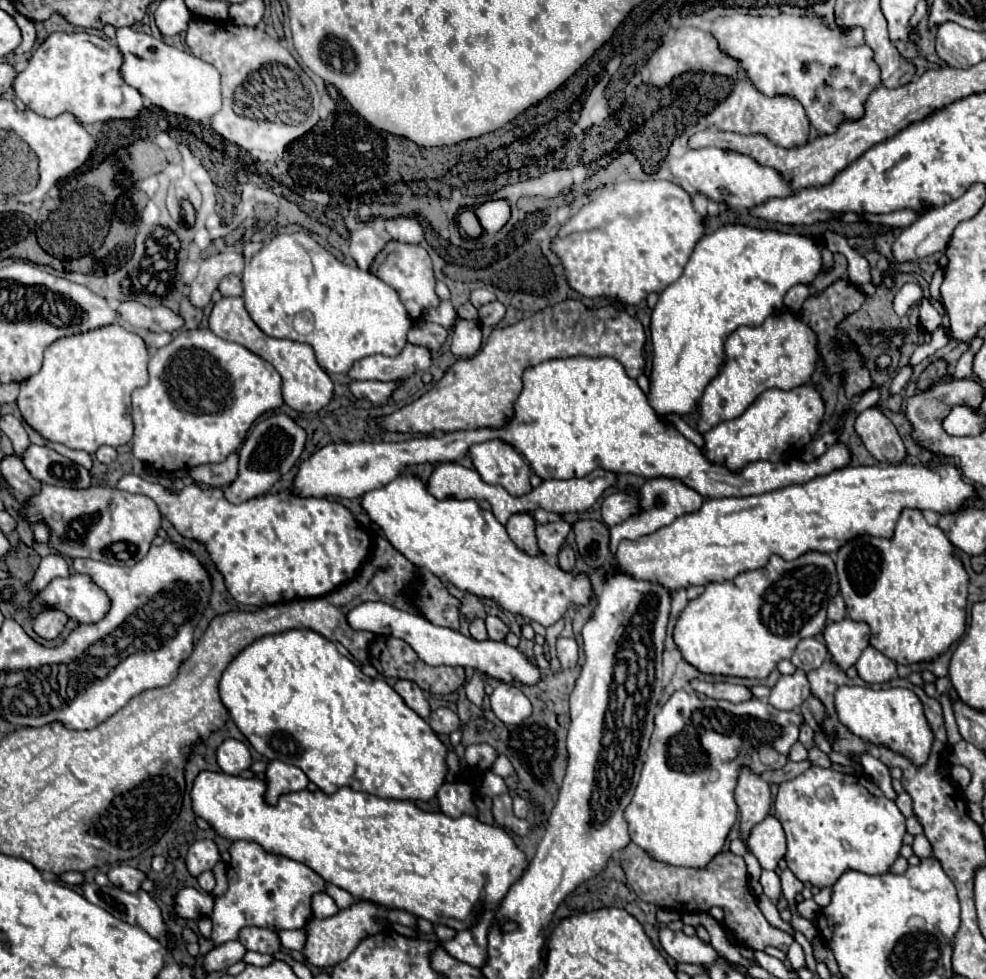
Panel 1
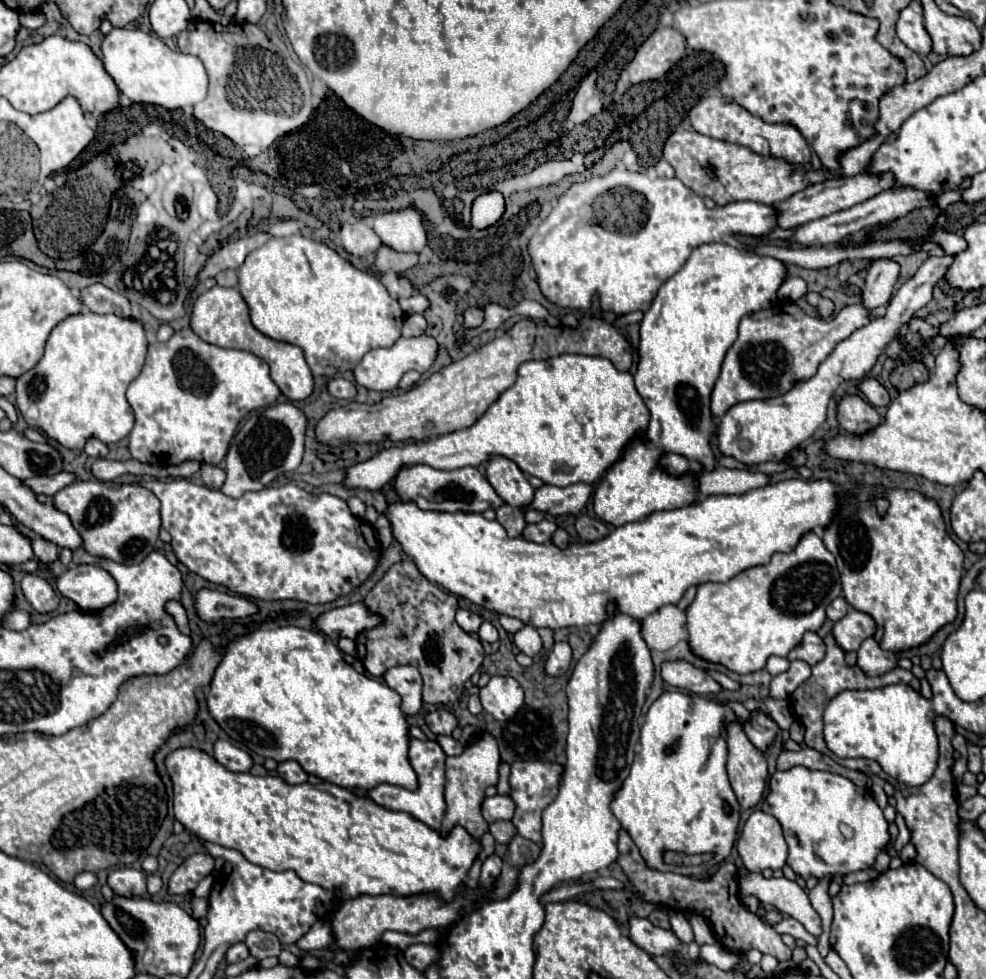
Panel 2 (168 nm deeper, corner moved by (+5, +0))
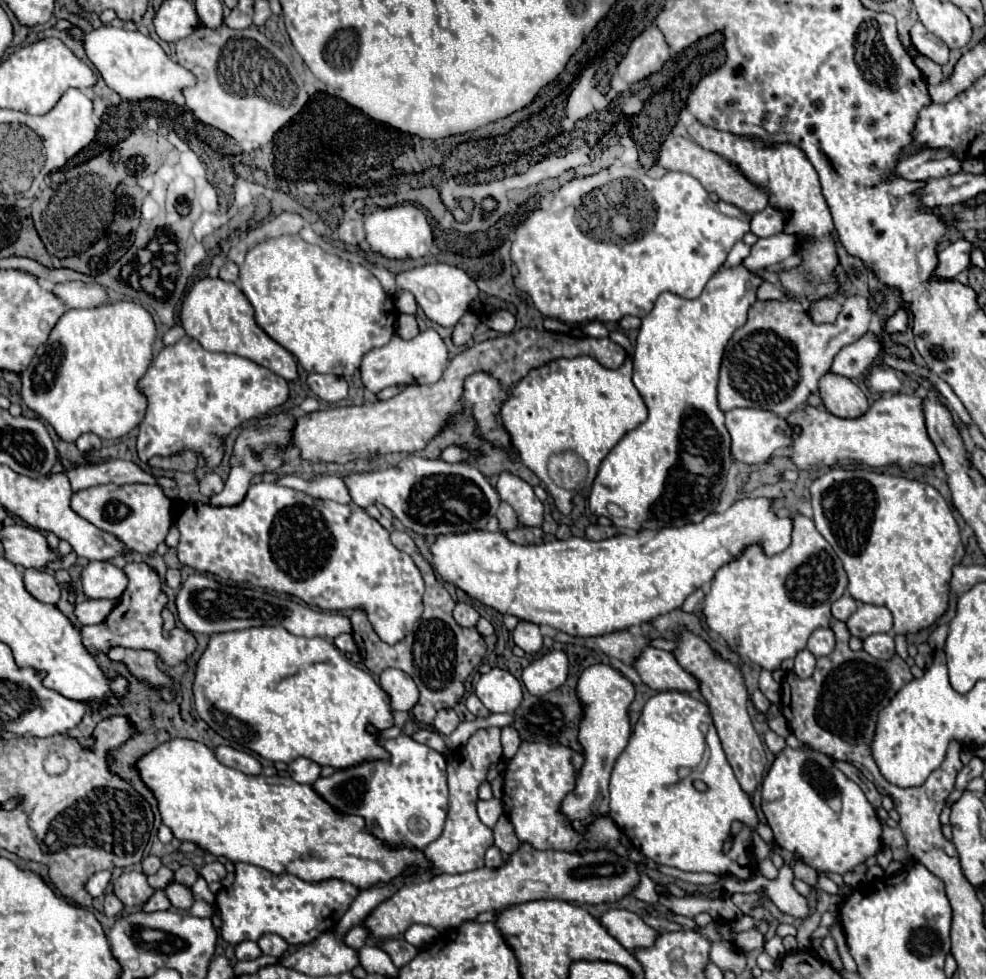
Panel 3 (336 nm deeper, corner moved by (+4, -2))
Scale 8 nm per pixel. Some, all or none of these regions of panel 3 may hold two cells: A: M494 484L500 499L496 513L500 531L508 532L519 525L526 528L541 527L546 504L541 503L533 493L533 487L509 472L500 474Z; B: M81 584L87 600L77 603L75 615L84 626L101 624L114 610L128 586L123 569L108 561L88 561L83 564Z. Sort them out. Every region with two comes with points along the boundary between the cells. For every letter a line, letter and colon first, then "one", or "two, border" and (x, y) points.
A: two, border (500, 501), (504, 500), (512, 507), (520, 524)
B: two, border (87, 599), (103, 598), (118, 599)

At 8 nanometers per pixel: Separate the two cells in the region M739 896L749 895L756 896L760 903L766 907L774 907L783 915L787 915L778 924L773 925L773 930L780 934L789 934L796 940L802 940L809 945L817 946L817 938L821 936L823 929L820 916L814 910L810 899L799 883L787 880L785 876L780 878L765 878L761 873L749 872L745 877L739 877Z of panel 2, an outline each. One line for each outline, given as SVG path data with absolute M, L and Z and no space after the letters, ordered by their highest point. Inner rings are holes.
M749 872L747 876L739 878L739 896L756 896L763 906L778 909L781 914L798 920L816 938L821 936L823 929L820 916L799 883L787 880L785 876L765 878L756 872Z
M786 916L786 918L783 918L778 924L773 925L773 930L781 936L783 934L789 934L789 936L791 935L792 938L794 937L796 940L800 939L807 944L816 947L818 945L816 936L810 934L805 929L806 928L804 928L798 920L795 920L795 918L790 916Z

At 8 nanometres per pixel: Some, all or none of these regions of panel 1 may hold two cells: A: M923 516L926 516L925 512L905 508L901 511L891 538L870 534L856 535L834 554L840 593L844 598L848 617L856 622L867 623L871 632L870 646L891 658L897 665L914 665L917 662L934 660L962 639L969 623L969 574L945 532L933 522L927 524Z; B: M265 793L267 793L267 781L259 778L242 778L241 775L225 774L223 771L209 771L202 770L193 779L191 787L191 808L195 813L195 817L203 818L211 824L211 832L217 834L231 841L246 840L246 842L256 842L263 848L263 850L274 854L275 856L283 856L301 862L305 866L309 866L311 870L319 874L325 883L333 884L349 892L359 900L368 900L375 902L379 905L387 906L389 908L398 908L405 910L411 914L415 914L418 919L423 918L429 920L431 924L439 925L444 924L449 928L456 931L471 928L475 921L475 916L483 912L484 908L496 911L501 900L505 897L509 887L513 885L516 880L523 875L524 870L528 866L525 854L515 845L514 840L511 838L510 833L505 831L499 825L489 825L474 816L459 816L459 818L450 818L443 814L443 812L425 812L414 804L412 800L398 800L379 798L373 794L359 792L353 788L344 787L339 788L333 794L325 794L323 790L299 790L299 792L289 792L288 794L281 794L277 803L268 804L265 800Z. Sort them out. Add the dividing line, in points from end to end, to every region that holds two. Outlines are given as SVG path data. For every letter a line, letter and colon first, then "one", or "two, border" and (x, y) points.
A: one
B: one

